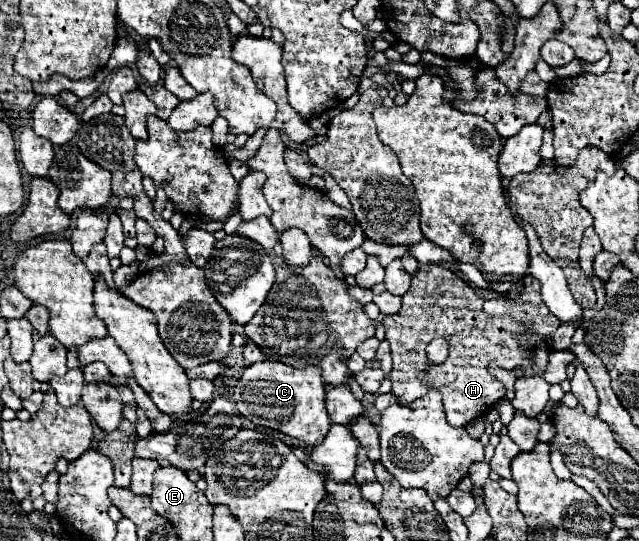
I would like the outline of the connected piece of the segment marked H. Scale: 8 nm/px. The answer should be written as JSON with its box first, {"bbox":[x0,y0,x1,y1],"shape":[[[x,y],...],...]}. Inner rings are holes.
{"bbox":[384,267,550,427],"shape":[[[420,267],[418,273],[412,275],[410,291],[422,291],[422,325],[412,323],[416,321],[416,317],[420,317],[420,305],[416,311],[412,309],[412,305],[406,309],[406,295],[402,297],[402,311],[384,317],[386,341],[390,343],[392,351],[392,393],[396,395],[396,401],[400,405],[408,405],[434,389],[444,397],[442,401],[448,423],[452,427],[466,427],[466,423],[486,415],[492,405],[506,395],[506,387],[488,373],[488,365],[492,361],[496,361],[502,369],[522,367],[526,375],[544,373],[550,351],[548,339],[528,333],[524,325],[520,325],[512,317],[486,315],[482,311],[484,299],[478,297],[476,291],[448,267]],[[436,337],[446,339],[450,349],[446,361],[440,365],[428,363],[426,353],[428,343]]]}

